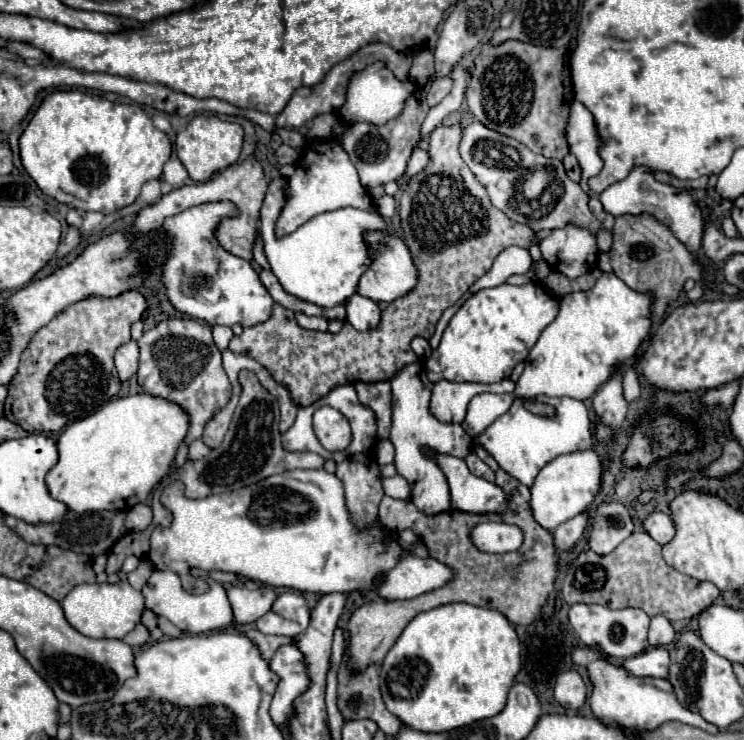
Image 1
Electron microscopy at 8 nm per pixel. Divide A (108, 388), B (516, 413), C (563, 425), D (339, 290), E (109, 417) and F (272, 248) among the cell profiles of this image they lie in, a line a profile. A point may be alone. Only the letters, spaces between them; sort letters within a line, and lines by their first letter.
A
B C
D F
E

